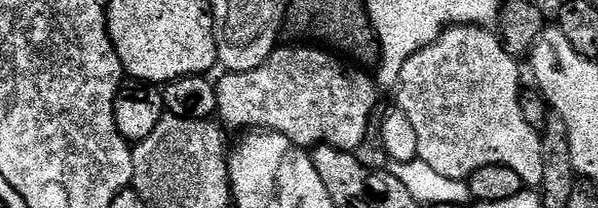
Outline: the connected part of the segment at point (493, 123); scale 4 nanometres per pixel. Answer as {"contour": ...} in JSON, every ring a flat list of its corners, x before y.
{"contour":[[458,24,446,28,430,46,415,52,402,66,400,82,394,95,399,111,406,114,418,134,418,159,426,162,445,178,467,181,482,166,510,166,529,189,539,189,542,182,541,133,522,118,520,105,520,64,501,44,495,31,475,24]]}

